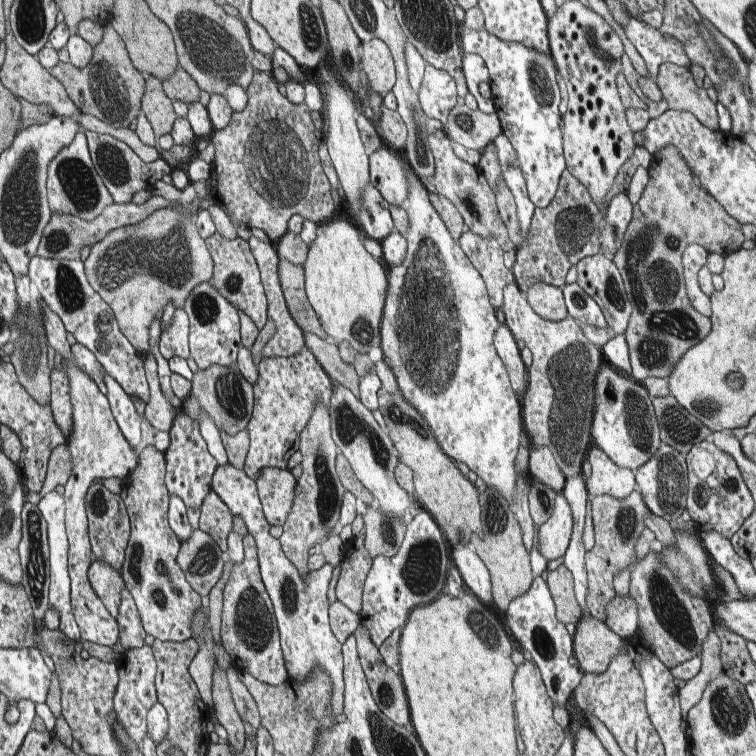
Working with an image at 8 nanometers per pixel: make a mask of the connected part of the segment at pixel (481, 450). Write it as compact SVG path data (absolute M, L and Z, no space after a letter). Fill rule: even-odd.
M410 165L404 166L404 168L408 170L408 198L406 198L404 209L407 211L408 222L410 222L410 228L408 228L405 236L409 249L407 250L406 260L400 266L391 266L391 290L388 291L387 308L383 312L383 327L380 328L380 332L383 333L384 362L394 372L404 398L419 411L431 427L431 431L443 447L443 451L449 457L452 457L452 460L467 464L468 468L479 476L480 482L487 487L496 488L500 494L507 498L508 503L513 503L512 492L514 492L514 482L516 482L514 458L516 458L516 452L518 452L518 438L522 434L523 410L520 410L520 404L516 400L516 392L510 386L508 369L504 366L504 362L502 362L494 348L494 334L503 322L496 320L494 305L491 303L490 292L486 292L486 281L483 279L483 275L480 276L479 270L475 265L472 266L472 261L467 253L452 238L444 221L440 218L438 212L434 210L424 181L413 171Z

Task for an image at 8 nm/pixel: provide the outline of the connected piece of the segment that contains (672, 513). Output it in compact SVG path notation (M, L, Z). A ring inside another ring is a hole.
M663 443L659 451L656 452L656 456L652 455L652 460L648 460L648 464L638 468L635 472L635 479L650 514L654 513L671 524L680 520L686 510L688 494L688 470L685 456L682 456L672 446Z

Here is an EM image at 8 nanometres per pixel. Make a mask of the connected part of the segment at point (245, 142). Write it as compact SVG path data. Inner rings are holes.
M259 71L256 73L255 79L252 80L250 86L247 88L248 102L246 108L238 113L235 113L232 122L228 124L224 130L215 130L210 138L209 142L214 144L214 162L212 162L212 172L210 174L210 192L216 200L216 205L220 206L228 218L230 218L232 224L236 227L238 224L246 224L249 228L258 228L258 230L264 230L267 234L270 242L276 242L287 234L287 227L290 224L292 216L300 214L302 218L311 220L317 224L321 224L324 220L328 220L332 214L334 214L334 202L332 202L332 194L330 194L330 184L328 179L324 176L322 168L320 168L320 160L318 160L318 144L322 145L322 132L316 129L314 122L312 122L312 114L306 103L292 104L286 95L279 91L280 84L275 80L270 72Z

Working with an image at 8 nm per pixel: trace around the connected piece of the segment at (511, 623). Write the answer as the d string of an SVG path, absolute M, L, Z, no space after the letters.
M536 576L530 591L524 592L510 604L505 611L505 619L508 628L511 628L512 636L516 637L524 650L530 652L533 662L539 665L540 672L547 683L547 691L552 700L555 700L556 706L565 707L568 698L580 684L584 672L568 661L574 652L573 639L566 630L566 625L558 620L555 602L547 582L544 582L541 576Z

